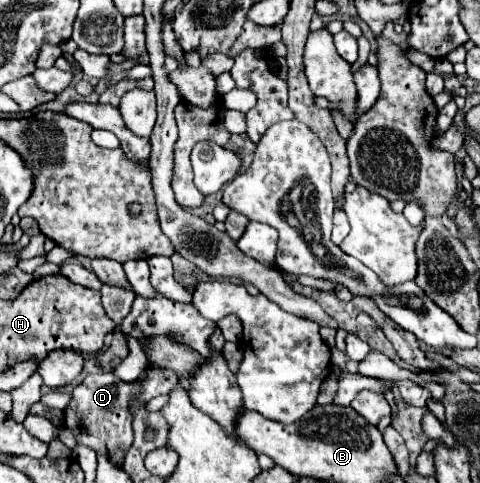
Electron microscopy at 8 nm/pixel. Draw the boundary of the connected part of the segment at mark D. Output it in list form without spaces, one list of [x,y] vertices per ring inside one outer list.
[[[144,368],[146,378],[138,378],[134,382],[120,380],[114,370],[90,374],[84,378],[84,384],[78,384],[72,392],[70,404],[64,408],[64,424],[74,432],[74,438],[78,444],[90,446],[94,452],[104,454],[112,464],[122,466],[126,452],[132,446],[134,432],[132,432],[132,420],[134,414],[130,410],[132,402],[146,404],[154,396],[160,396],[164,392],[170,392],[172,386],[178,382],[178,376],[172,370],[156,370],[156,368]]]

